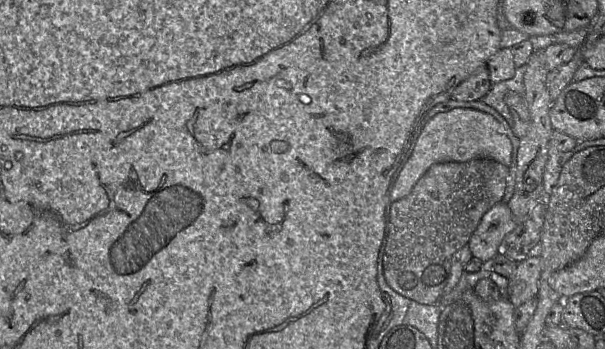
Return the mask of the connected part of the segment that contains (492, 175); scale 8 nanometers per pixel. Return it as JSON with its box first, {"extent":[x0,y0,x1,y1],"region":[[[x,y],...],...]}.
{"extent":[383,158,509,304],"region":[[[489,158],[432,166],[408,196],[391,204],[383,264],[387,284],[417,303],[438,304],[453,256],[468,245],[482,217],[502,201],[508,174],[509,167]]]}

